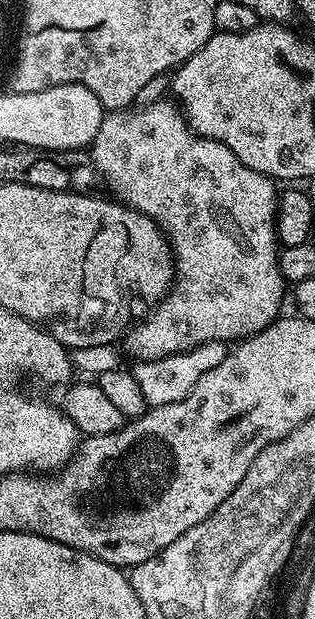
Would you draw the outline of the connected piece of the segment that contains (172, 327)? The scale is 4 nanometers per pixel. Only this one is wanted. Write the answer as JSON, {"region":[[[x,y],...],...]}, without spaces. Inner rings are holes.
{"region":[[[172,101],[169,102],[149,102],[146,106],[138,105],[136,108],[126,108],[106,113],[103,124],[99,128],[91,147],[93,163],[97,173],[103,179],[103,182],[105,178],[106,184],[109,185],[110,192],[108,191],[108,193],[116,201],[130,206],[132,210],[138,210],[140,214],[149,215],[150,220],[157,223],[165,231],[165,236],[169,239],[169,248],[173,252],[175,277],[169,293],[150,309],[153,311],[133,331],[130,329],[124,335],[123,343],[125,342],[126,348],[134,354],[134,359],[137,360],[162,358],[163,356],[178,354],[184,350],[195,348],[204,342],[229,344],[234,340],[244,340],[251,334],[258,334],[260,330],[266,330],[269,325],[277,321],[282,313],[281,301],[284,298],[286,301],[287,298],[287,283],[284,276],[280,274],[279,264],[277,263],[279,241],[277,239],[275,215],[279,199],[278,183],[267,174],[260,174],[251,168],[247,168],[247,164],[243,164],[243,160],[239,160],[239,156],[235,156],[235,152],[231,152],[231,148],[227,148],[222,142],[204,138],[202,134],[194,132],[189,127],[180,109]]]}

